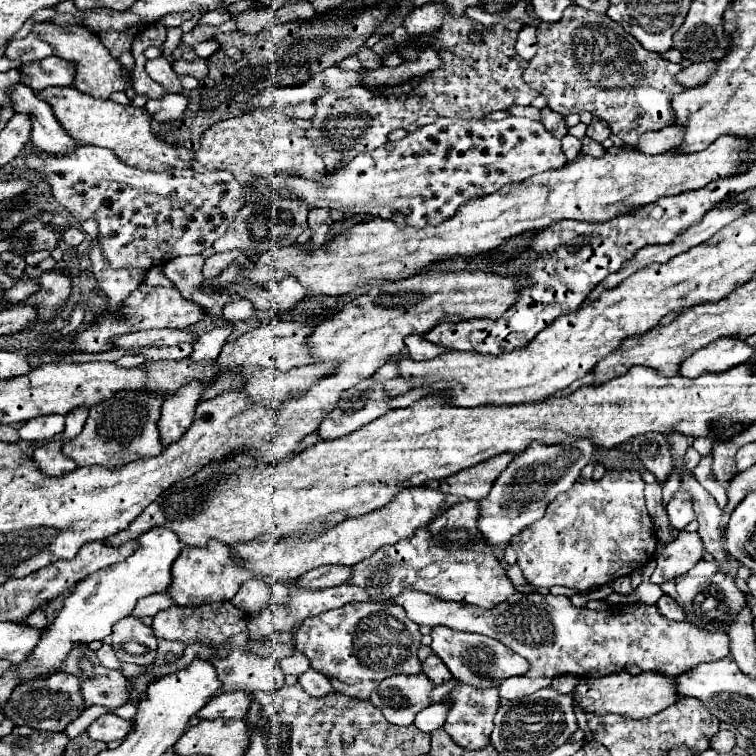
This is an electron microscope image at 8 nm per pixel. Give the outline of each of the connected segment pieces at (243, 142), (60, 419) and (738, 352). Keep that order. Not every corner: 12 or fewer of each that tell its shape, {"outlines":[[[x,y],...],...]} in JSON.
{"outlines":[[[276,109],[212,125],[192,167],[238,181],[326,165]],[[42,415],[18,429],[20,439],[48,441],[64,429],[64,415]],[[720,337],[690,355],[680,373],[698,377],[746,363],[754,347]]]}

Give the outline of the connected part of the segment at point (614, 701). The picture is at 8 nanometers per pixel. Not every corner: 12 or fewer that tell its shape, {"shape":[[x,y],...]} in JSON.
{"shape":[[674,675],[580,679],[574,701],[644,719],[680,701]]}

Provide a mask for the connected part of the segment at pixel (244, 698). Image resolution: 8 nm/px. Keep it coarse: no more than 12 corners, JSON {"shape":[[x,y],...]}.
{"shape":[[244,691],[220,693],[200,719],[242,719],[250,707]]}

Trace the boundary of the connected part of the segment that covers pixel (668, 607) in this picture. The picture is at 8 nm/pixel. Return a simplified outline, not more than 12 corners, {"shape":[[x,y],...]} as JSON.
{"shape":[[662,595],[656,605],[664,617],[672,621],[686,619],[672,597]]}

